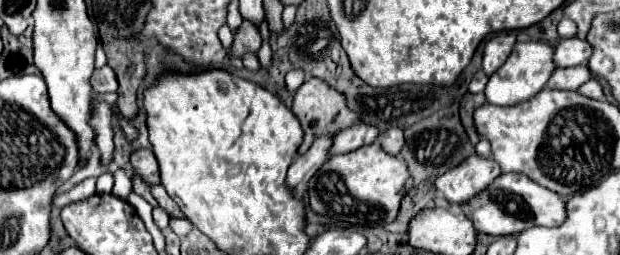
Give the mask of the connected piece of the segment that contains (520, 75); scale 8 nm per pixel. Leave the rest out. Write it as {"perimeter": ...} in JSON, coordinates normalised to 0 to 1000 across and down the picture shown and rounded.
{"perimeter":[[[879,157],[834,165],[818,243],[795,298],[789,298],[789,322],[782,337],[785,400],[802,408],[802,416],[827,416],[834,400],[847,400],[860,384],[882,329],[892,275],[898,267],[892,243],[892,196],[895,188]]]}

